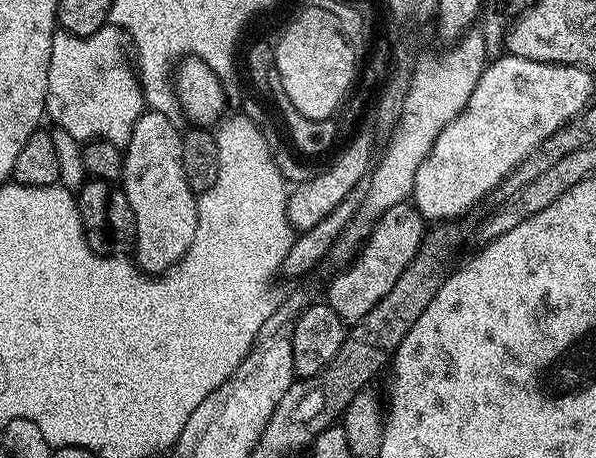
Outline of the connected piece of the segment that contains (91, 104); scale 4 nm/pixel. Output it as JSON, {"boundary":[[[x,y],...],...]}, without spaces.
{"boundary":[[[109,23],[85,37],[63,31],[52,34],[44,108],[50,121],[52,117],[51,124],[70,131],[78,142],[102,140],[127,146],[134,123],[145,116],[146,106],[140,79],[126,52],[126,38],[115,25]]]}

